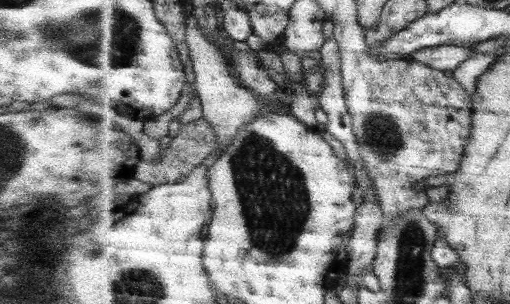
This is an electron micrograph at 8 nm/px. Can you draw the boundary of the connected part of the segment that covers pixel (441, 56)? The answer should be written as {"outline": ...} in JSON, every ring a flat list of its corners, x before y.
{"outline":[[438,45,434,48,425,48,403,57,407,60,417,61,433,66,439,71,454,71,461,63,475,55,473,45]]}

